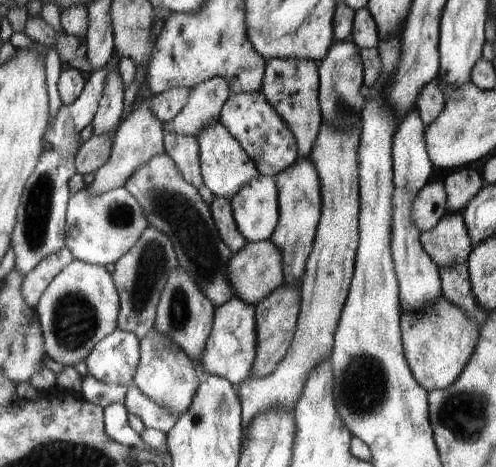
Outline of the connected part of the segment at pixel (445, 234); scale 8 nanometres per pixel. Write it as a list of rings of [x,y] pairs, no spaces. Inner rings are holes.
[[[462,212],[449,214],[446,218],[440,220],[434,229],[419,233],[419,239],[426,248],[427,253],[431,255],[431,258],[439,267],[467,261],[471,250],[474,248],[467,231],[466,219],[463,217]]]

